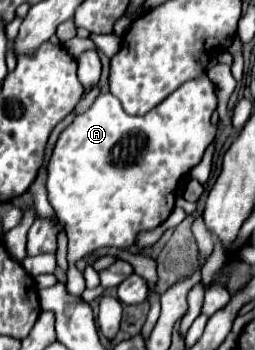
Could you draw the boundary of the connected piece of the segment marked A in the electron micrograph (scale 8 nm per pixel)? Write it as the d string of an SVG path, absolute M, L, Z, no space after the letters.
M198 77L194 81L188 81L184 85L180 85L172 95L168 95L158 107L154 107L152 111L148 111L146 115L142 117L134 117L134 115L128 115L120 101L112 95L112 93L100 93L92 107L88 111L84 111L82 115L78 115L58 137L58 143L54 147L54 155L50 159L50 165L48 165L48 181L46 181L46 189L48 189L48 201L50 205L54 207L56 211L56 217L58 221L64 225L64 231L66 231L66 237L68 237L68 265L74 265L76 261L80 259L86 259L90 257L94 251L102 249L102 247L118 247L118 249L126 249L126 247L132 247L136 245L136 239L140 233L144 231L152 231L156 229L160 223L164 223L168 219L168 215L172 213L174 209L174 199L176 199L176 185L178 181L194 167L200 163L202 155L204 155L204 149L212 143L212 139L216 137L216 125L212 125L212 113L216 109L216 89L214 85L208 81L208 77Z

